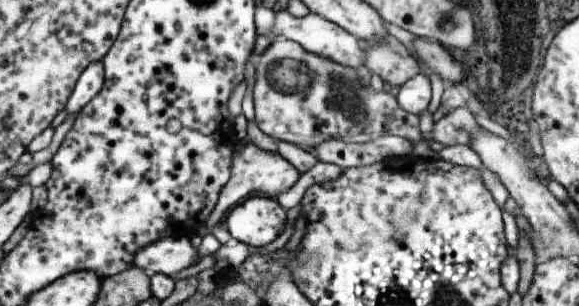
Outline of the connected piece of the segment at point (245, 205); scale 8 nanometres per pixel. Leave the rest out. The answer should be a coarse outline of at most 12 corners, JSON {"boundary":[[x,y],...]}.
{"boundary":[[248,197],[224,225],[236,241],[264,247],[284,231],[276,197]]}

